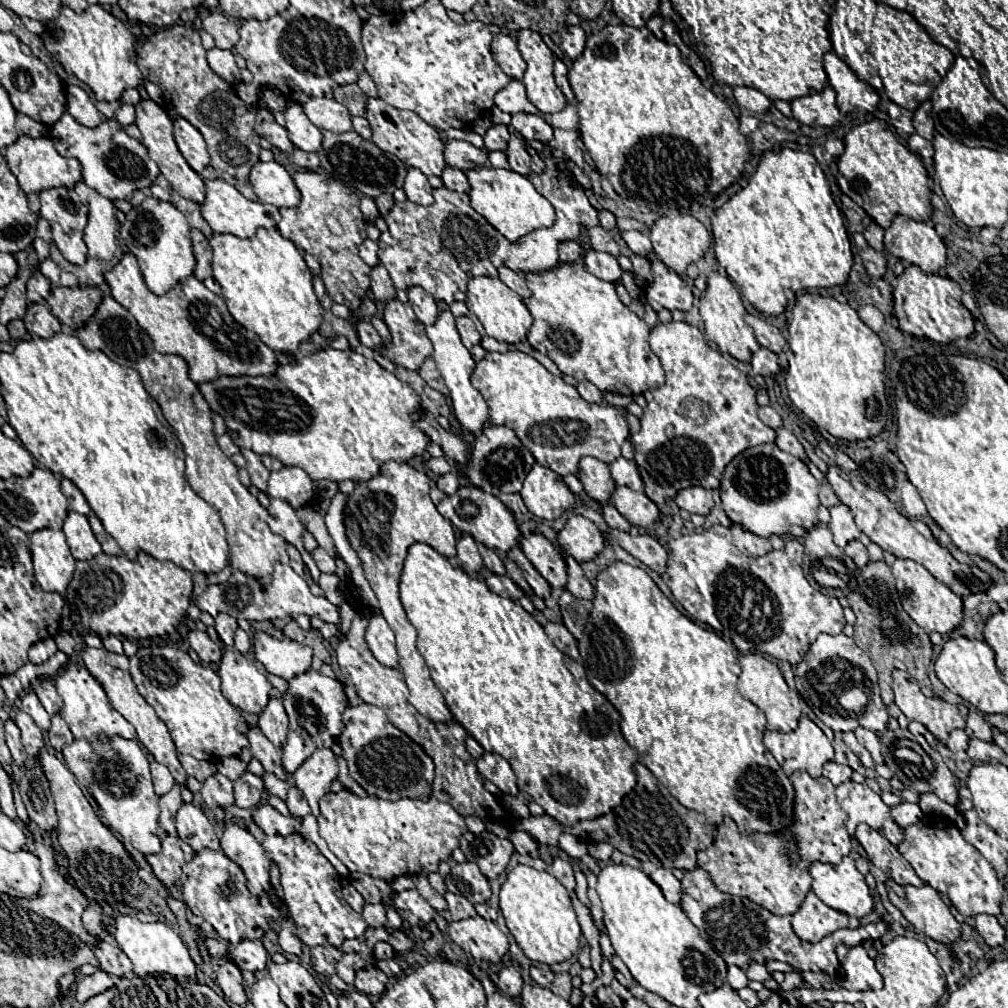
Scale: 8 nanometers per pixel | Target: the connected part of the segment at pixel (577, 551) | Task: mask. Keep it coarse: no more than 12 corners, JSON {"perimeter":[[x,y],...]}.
{"perimeter":[[571,516],[559,532],[559,544],[575,560],[601,552],[601,532]]}

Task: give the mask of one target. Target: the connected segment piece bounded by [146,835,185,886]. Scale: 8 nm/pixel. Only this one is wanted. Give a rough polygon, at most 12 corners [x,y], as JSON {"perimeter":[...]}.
{"perimeter":[[167,835],[162,841],[162,850],[146,856],[153,866],[155,876],[173,886],[185,878],[177,864],[171,860],[169,849],[181,840]]}

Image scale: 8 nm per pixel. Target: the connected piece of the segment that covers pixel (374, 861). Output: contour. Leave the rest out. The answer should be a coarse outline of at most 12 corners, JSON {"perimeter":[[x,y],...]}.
{"perimeter":[[319,800],[319,832],[350,872],[437,872],[467,832],[449,804]]}

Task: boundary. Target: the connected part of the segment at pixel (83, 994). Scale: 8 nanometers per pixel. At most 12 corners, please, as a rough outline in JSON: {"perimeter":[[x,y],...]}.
{"perimeter":[[103,970],[77,980],[77,1002],[87,1002],[113,986]]}

